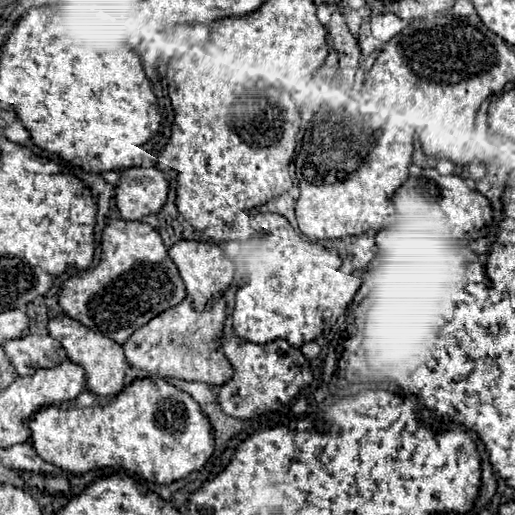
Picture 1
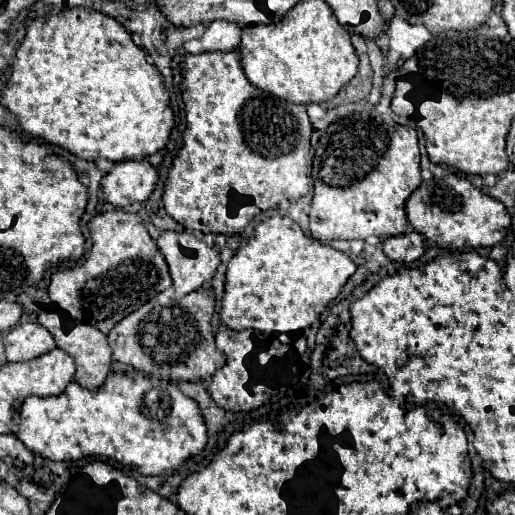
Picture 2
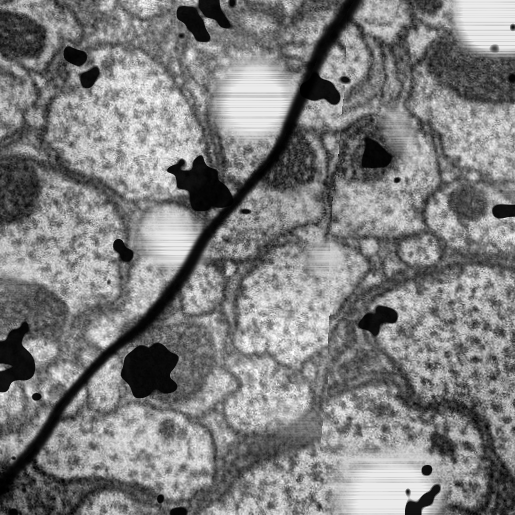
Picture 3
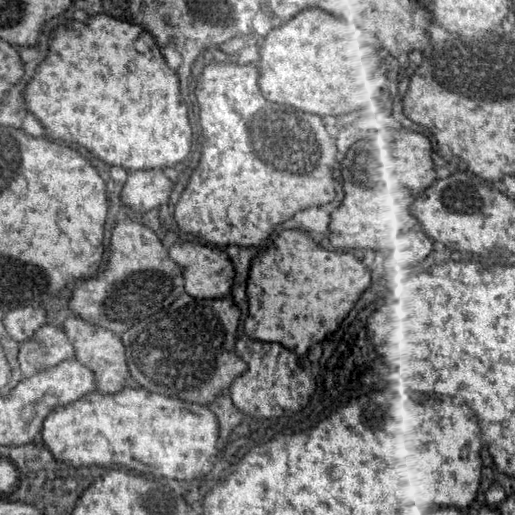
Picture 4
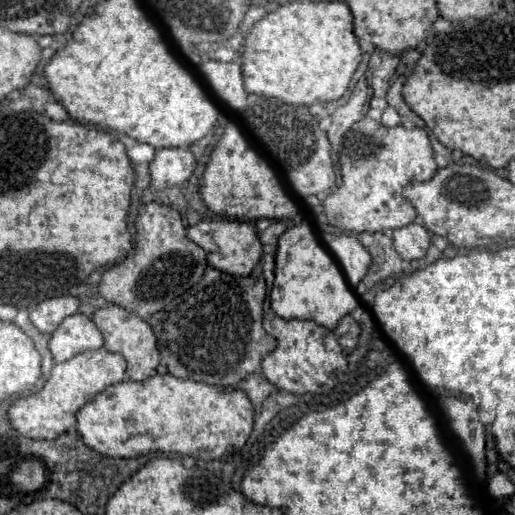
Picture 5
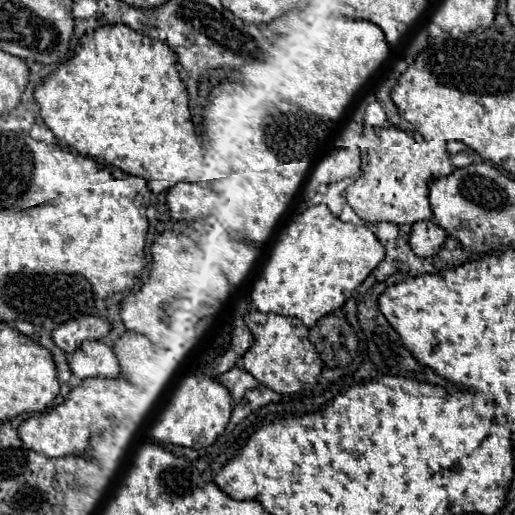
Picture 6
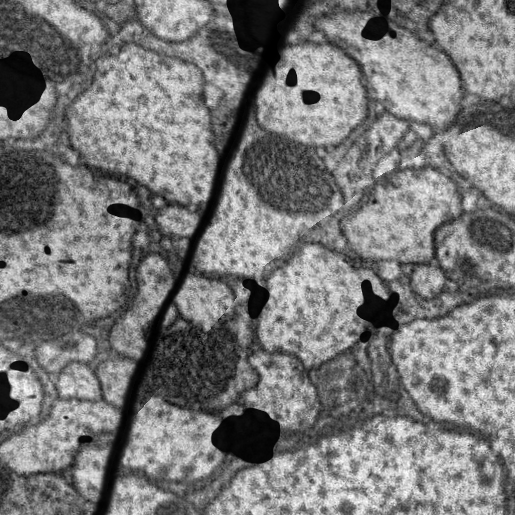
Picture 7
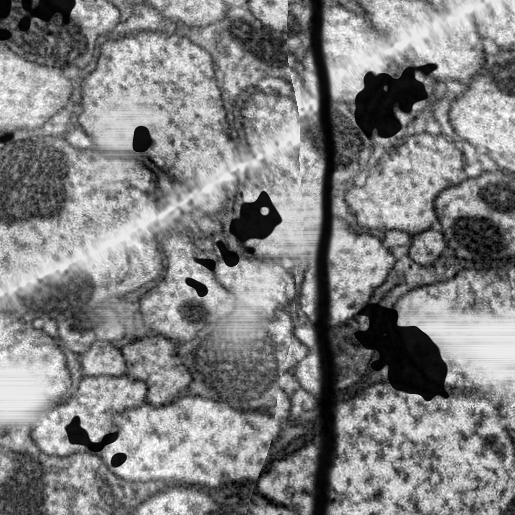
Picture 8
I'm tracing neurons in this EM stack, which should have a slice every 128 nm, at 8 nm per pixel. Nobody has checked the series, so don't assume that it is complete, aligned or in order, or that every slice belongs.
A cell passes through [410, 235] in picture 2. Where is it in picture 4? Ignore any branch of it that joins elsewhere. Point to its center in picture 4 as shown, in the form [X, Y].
[409, 248]

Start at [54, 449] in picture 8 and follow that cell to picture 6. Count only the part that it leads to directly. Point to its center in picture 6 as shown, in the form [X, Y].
[64, 432]

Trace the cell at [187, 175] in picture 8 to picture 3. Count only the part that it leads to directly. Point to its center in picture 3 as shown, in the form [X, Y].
[122, 120]

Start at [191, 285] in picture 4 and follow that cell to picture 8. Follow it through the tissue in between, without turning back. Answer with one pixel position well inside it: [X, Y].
[265, 286]

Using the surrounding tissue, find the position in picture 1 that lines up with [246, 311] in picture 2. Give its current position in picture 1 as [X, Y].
[267, 321]

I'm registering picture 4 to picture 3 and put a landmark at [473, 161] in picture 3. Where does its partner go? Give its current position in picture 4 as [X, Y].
[461, 154]

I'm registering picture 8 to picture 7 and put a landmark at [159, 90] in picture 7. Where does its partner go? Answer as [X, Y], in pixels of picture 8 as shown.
[162, 72]

